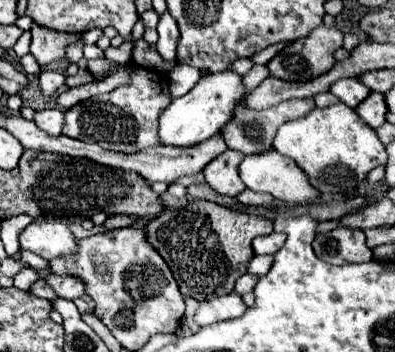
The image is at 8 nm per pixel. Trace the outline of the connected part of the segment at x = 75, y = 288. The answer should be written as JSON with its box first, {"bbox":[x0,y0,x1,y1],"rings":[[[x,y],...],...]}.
{"bbox":[46,274,86,300],"rings":[[[50,274],[46,278],[46,282],[56,290],[56,294],[60,298],[66,298],[66,300],[76,300],[76,298],[82,298],[86,294],[86,284],[82,284],[82,280],[78,280],[78,276],[54,276],[54,274]]]}

